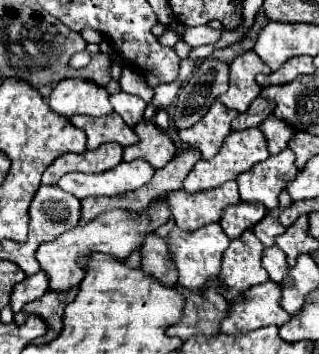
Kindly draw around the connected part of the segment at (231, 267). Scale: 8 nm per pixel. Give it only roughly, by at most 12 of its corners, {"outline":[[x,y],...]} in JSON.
{"outline":[[253,230],[223,252],[219,294],[235,300],[267,282]]}

